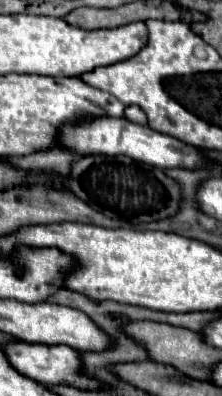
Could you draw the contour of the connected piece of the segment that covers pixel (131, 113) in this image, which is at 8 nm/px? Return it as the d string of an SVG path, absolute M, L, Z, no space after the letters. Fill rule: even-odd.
M137 105L127 106L124 110L125 118L142 125L147 124L147 117L144 111Z

